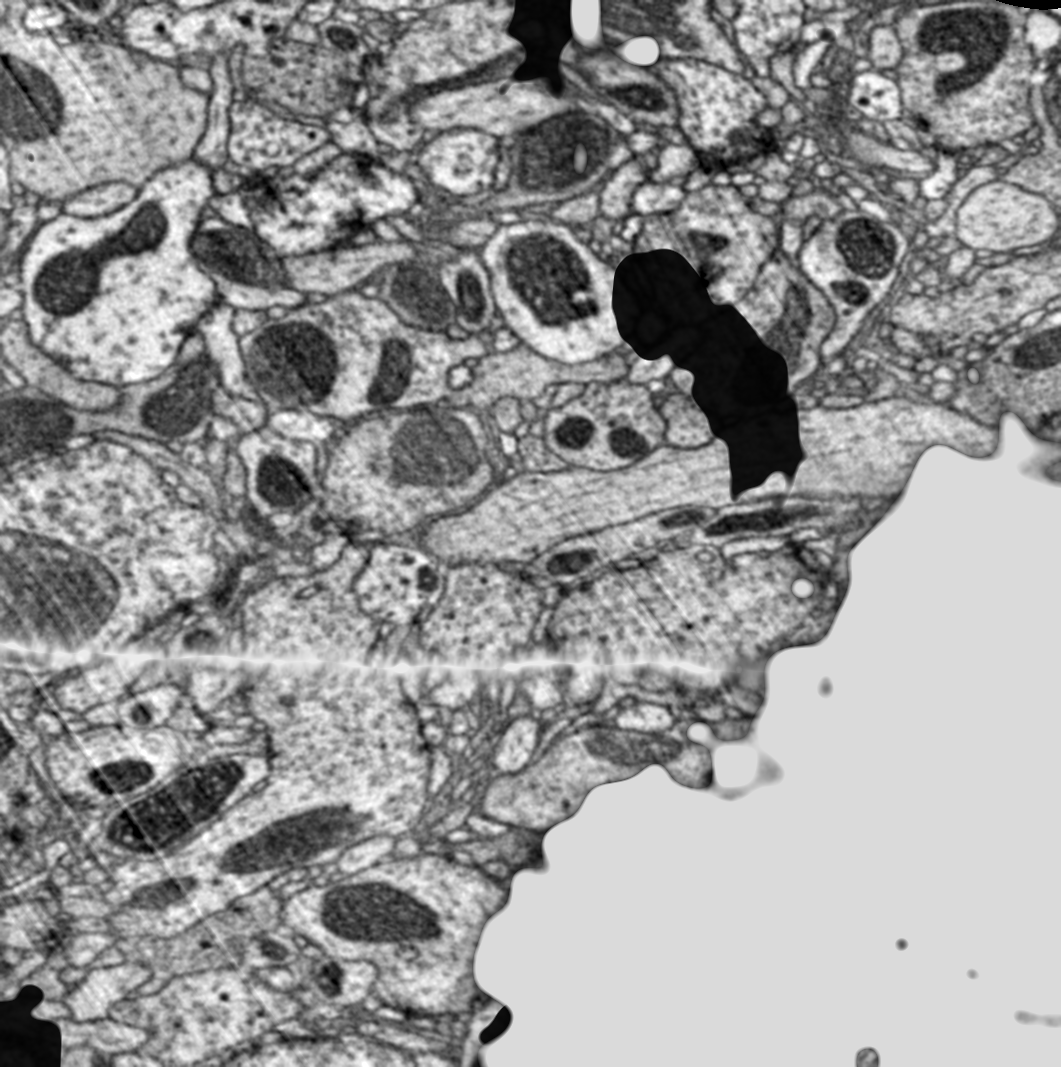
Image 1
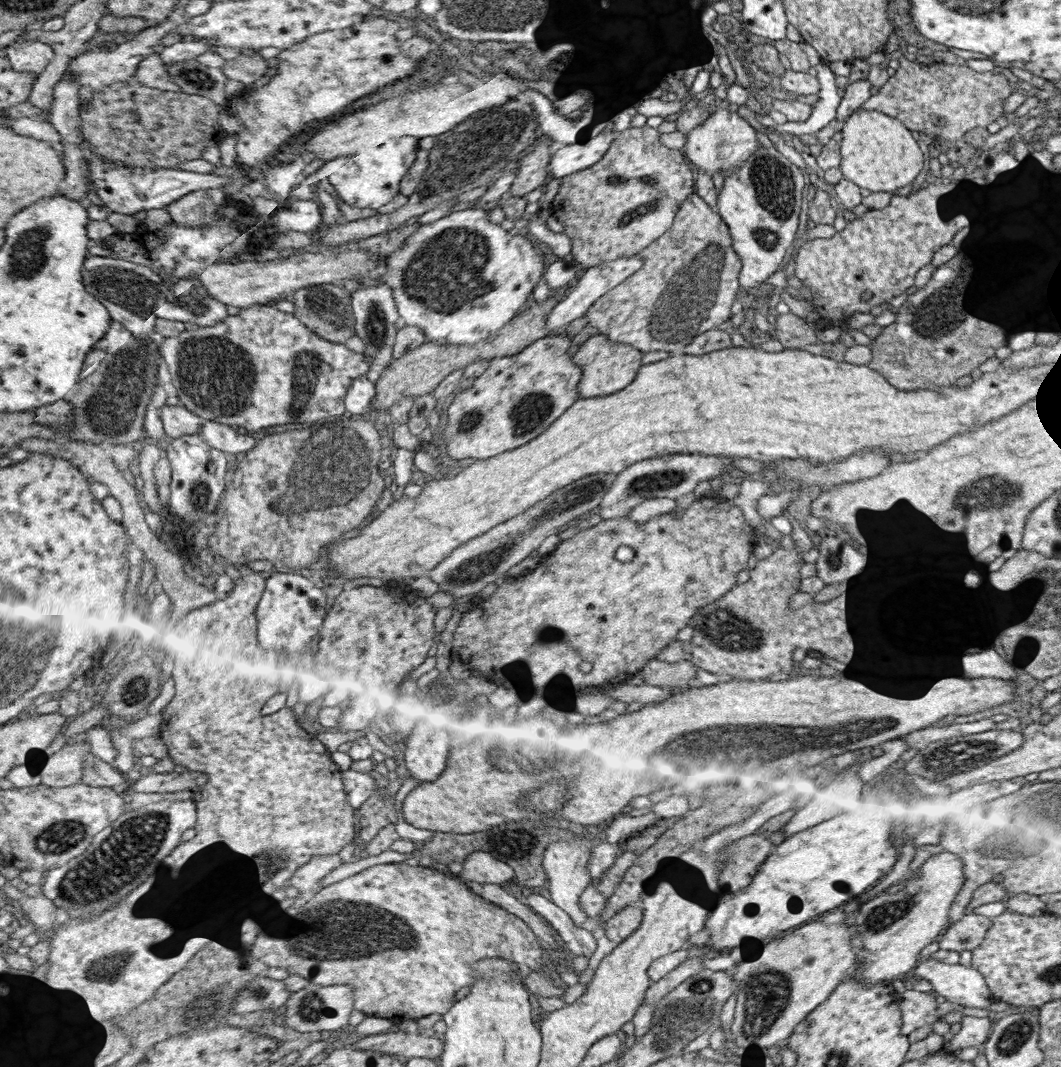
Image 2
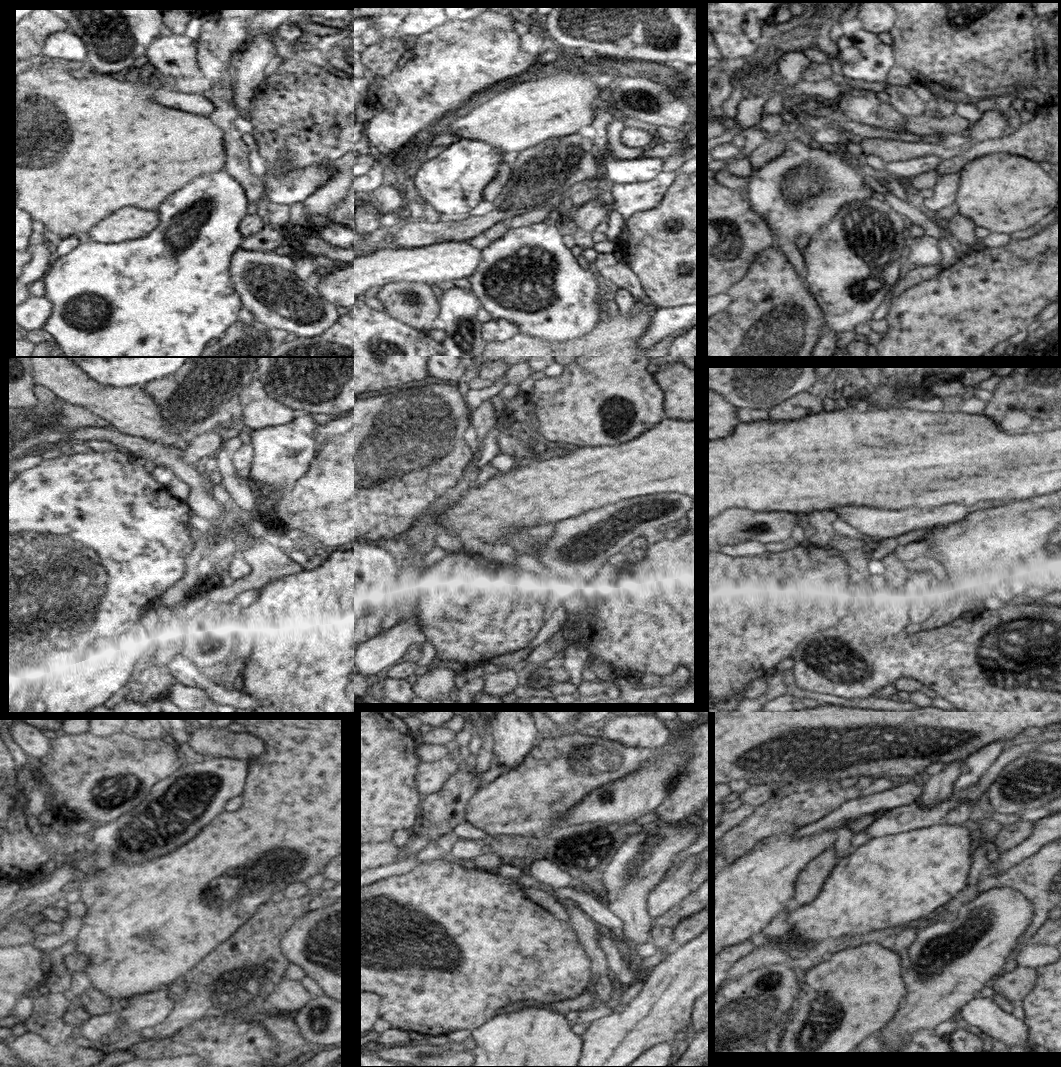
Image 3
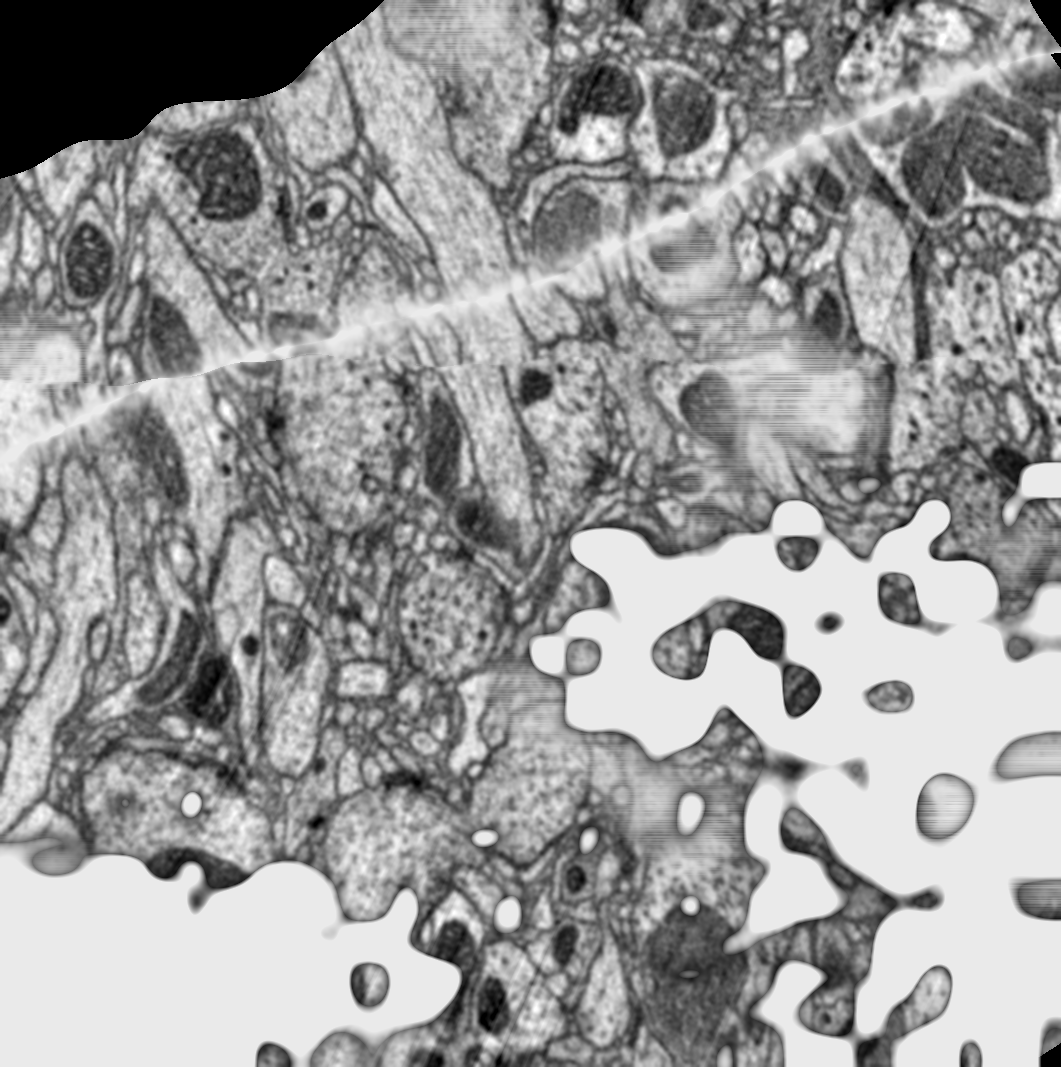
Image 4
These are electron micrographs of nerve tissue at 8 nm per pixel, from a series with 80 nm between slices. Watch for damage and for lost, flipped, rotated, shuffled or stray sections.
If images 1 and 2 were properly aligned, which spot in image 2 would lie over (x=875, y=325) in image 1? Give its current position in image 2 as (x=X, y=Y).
(x=783, y=268)

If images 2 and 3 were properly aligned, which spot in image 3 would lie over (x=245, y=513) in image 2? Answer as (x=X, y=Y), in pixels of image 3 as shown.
(x=334, y=491)

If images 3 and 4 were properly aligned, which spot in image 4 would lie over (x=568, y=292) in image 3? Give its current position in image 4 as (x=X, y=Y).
(x=675, y=370)

